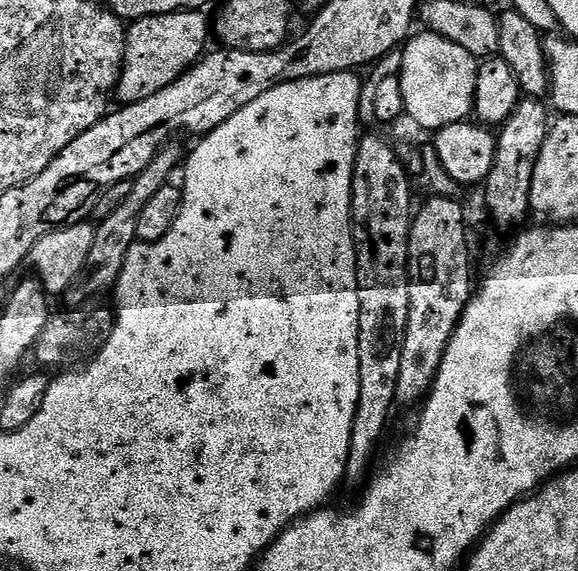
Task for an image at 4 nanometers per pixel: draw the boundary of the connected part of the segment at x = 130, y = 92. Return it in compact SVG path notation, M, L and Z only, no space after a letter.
M200 10L171 12L133 20L127 25L124 37L124 65L120 68L120 81L116 84L115 99L121 105L142 102L158 90L166 90L181 74L187 72L205 55L210 40L210 20Z

